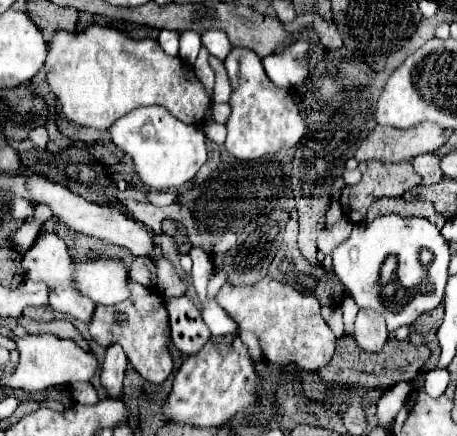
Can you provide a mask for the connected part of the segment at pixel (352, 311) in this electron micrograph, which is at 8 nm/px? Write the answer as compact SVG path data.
M346 296L342 302L342 312L344 312L344 326L346 326L346 334L350 336L354 332L354 320L358 314L358 306L356 302L352 302L352 296Z

